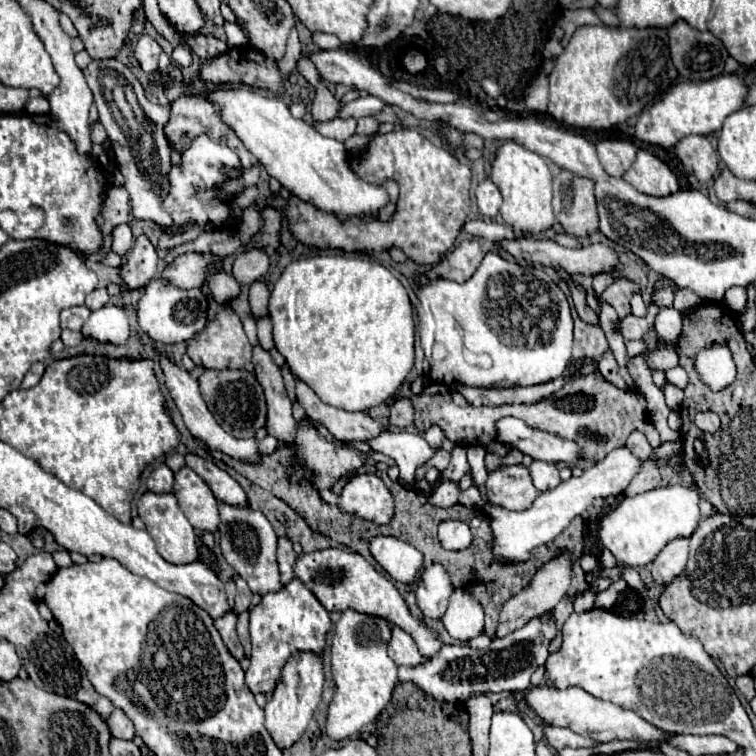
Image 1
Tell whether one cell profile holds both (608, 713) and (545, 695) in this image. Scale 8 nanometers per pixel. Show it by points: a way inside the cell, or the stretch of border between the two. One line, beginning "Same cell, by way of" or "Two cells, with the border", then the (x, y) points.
Same cell, by way of (576, 706)

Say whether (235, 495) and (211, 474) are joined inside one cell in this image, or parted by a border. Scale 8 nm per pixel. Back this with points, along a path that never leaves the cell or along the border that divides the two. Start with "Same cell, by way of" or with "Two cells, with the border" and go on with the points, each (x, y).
Same cell, by way of (226, 481)

